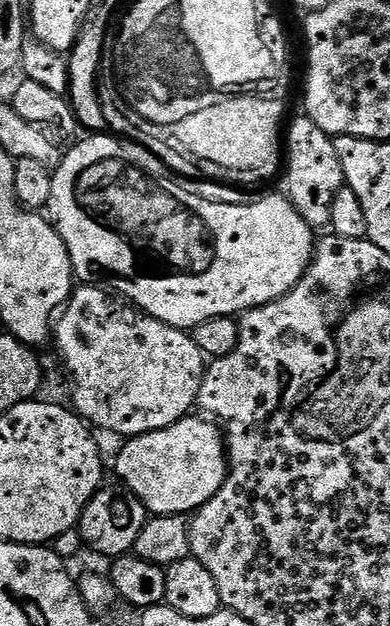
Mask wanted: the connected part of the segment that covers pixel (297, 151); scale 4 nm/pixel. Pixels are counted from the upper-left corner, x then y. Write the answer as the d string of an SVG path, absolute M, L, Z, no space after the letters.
M299 115L294 122L289 122L288 128L284 133L284 177L286 173L286 189L285 196L296 207L296 211L304 219L304 223L308 223L310 228L315 231L324 230L330 224L330 216L332 215L332 203L336 199L336 195L344 188L342 179L342 168L340 167L340 159L336 155L336 147L334 146L334 138L330 134L325 133L320 127L316 127L316 123L310 117Z

